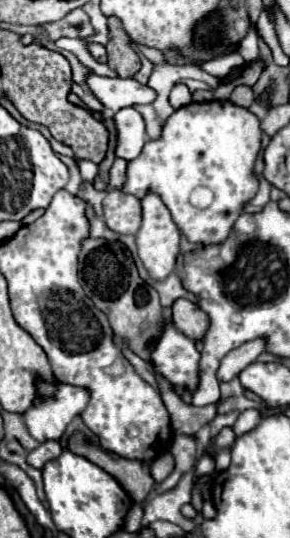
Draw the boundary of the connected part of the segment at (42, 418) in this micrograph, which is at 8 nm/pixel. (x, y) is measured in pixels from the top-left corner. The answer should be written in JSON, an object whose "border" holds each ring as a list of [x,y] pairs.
{"border":[[[37,378],[35,380],[35,400],[31,404],[31,408],[27,408],[21,416],[27,424],[29,434],[39,440],[39,442],[47,442],[47,440],[61,440],[65,434],[67,424],[85,410],[87,402],[89,402],[89,392],[85,392],[85,388],[77,388],[71,384],[61,384],[59,380],[43,380]]]}

